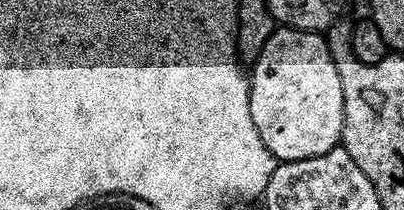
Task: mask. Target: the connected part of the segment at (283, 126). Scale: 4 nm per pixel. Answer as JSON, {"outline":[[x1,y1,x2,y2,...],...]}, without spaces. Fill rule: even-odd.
{"outline":[[278,26,273,30,267,45,263,45,257,62,251,67,249,104,251,121,255,121,255,129,259,129,263,145,267,145,274,159,280,162,290,163,307,157,319,157,338,146,343,129,343,85,339,85,339,73,335,69,335,61,331,61,326,36,294,27]]}

